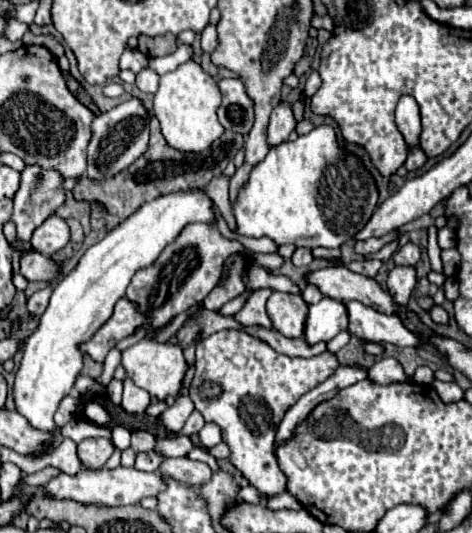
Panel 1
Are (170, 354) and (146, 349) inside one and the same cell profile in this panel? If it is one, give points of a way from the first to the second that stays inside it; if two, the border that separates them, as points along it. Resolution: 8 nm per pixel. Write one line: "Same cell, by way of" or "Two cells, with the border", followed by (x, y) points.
Same cell, by way of (158, 347)

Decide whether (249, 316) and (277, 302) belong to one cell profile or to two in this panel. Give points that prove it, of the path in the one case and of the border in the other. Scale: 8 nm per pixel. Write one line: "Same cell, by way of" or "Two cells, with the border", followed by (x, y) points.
Two cells, with the border (272, 328), (272, 322), (270, 321), (268, 314), (266, 313), (266, 301), (268, 300), (268, 297), (270, 297), (270, 295), (273, 293), (273, 290)

